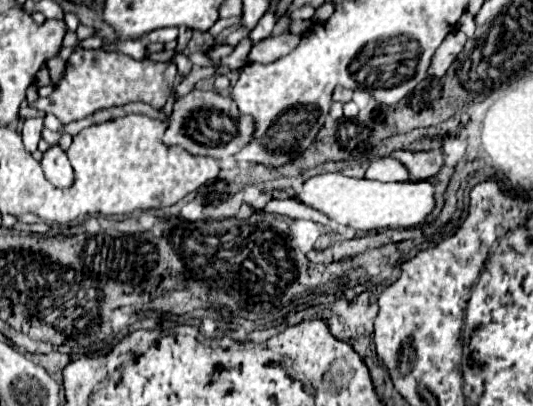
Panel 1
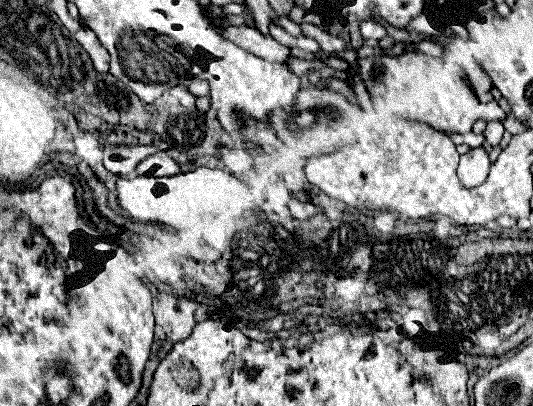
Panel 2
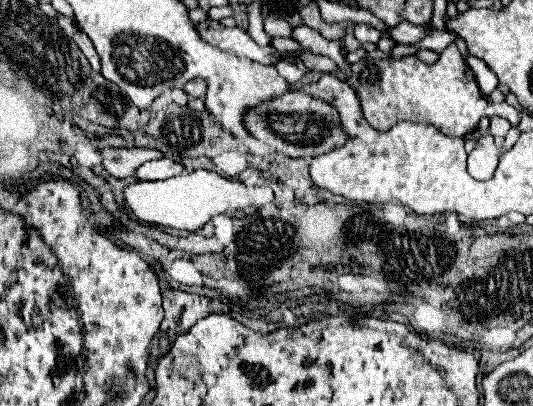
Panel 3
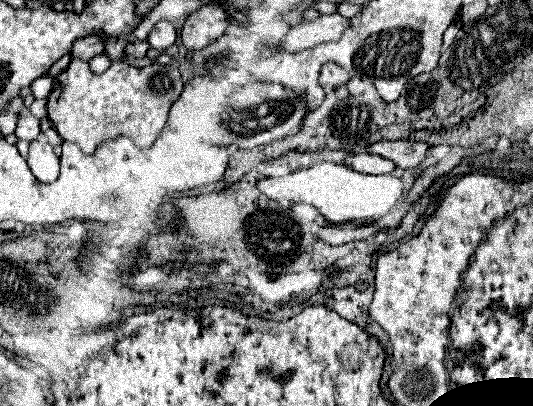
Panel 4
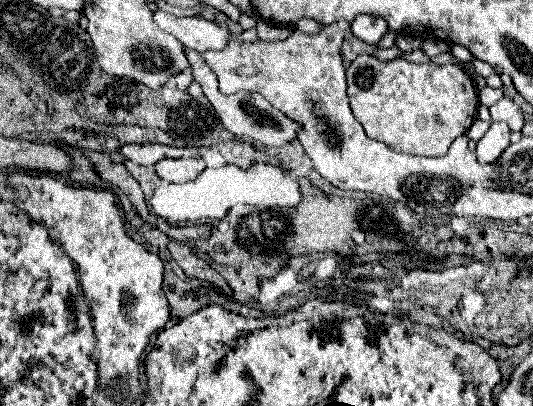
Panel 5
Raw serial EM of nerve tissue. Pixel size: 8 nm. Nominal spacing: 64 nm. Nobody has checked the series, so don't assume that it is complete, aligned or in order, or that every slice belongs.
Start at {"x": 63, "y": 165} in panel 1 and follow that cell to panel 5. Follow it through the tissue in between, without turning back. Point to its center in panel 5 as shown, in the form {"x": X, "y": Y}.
{"x": 491, "y": 145}

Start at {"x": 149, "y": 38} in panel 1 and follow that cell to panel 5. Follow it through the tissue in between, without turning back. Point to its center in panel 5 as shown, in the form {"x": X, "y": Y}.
{"x": 369, "y": 29}

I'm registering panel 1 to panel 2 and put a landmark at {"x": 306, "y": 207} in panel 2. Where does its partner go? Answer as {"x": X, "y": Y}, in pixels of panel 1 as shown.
{"x": 220, "y": 203}

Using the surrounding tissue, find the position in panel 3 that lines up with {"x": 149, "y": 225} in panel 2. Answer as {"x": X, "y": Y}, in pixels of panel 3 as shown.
{"x": 143, "y": 228}

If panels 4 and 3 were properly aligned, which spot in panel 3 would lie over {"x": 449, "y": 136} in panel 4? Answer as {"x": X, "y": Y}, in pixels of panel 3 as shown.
{"x": 86, "y": 142}

